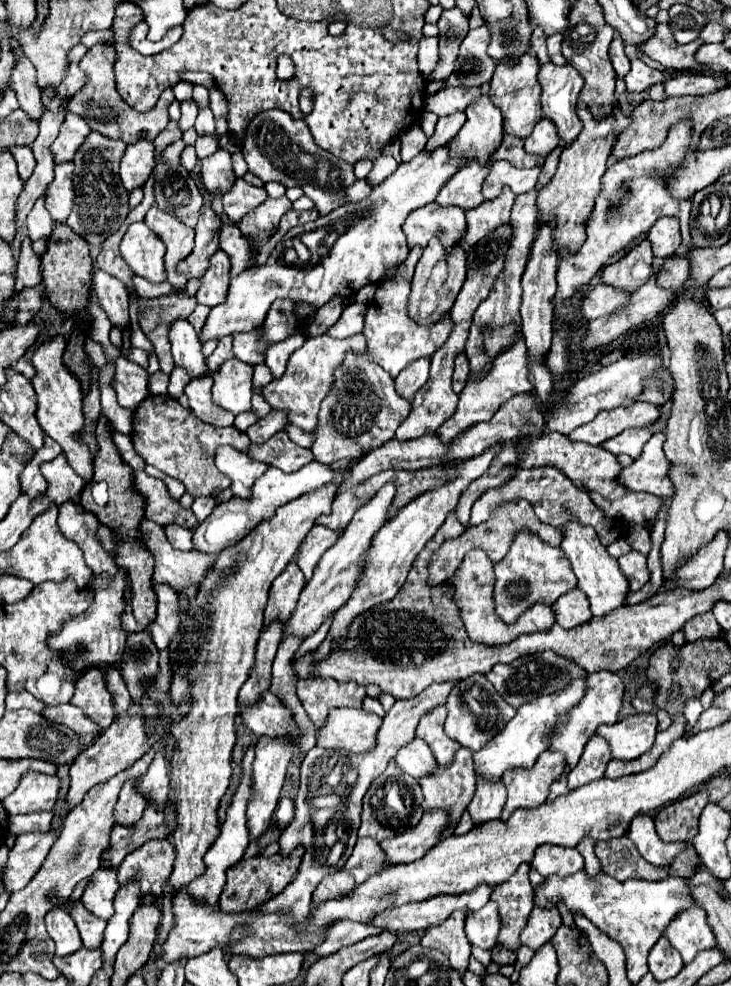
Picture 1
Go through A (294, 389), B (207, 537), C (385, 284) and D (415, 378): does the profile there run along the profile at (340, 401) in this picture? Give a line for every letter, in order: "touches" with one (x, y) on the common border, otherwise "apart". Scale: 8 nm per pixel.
A: touches (333, 384)
B: touches (325, 463)
C: touches (378, 364)
D: touches (399, 394)

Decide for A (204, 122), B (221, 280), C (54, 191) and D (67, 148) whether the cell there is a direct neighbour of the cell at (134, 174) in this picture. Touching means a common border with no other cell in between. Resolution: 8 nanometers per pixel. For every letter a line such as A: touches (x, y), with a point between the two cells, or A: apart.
A: apart
B: apart
C: apart
D: apart

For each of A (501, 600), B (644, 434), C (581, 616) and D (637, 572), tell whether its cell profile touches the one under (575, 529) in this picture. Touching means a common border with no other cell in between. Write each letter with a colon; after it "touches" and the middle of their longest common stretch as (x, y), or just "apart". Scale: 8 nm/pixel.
A: touches (570, 565)
B: apart
C: touches (587, 599)
D: touches (623, 573)

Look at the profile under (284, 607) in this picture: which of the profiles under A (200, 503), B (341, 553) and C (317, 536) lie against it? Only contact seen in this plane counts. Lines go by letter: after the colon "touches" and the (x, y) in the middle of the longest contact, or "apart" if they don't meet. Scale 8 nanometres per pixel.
A: apart
B: touches (295, 604)
C: touches (300, 570)

